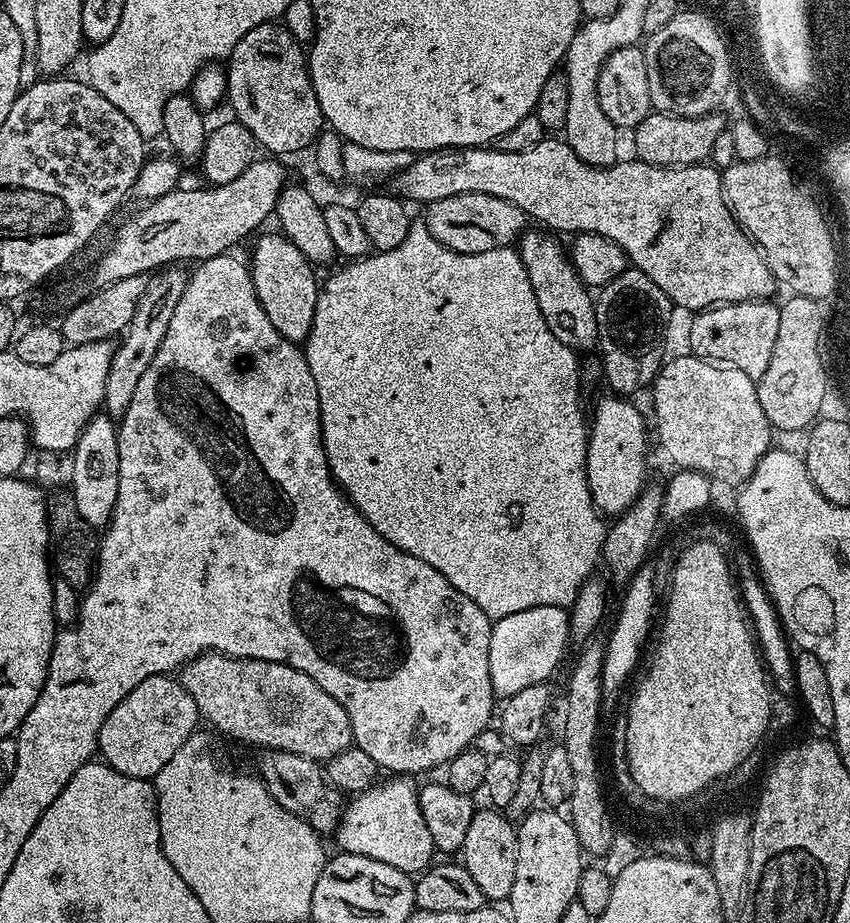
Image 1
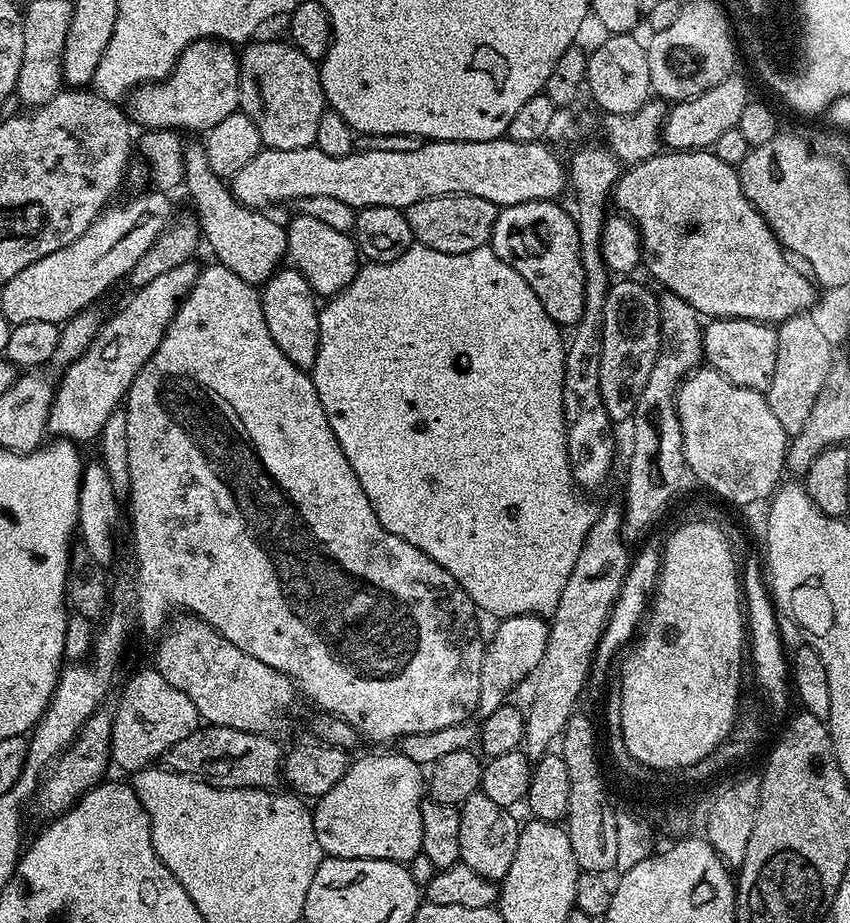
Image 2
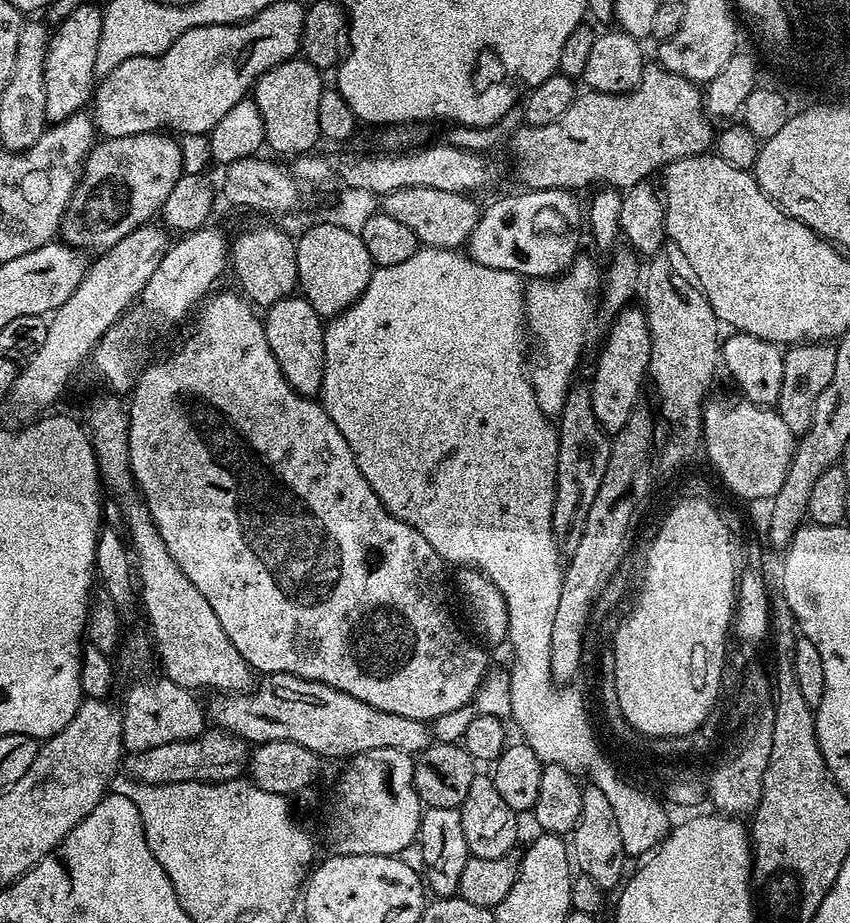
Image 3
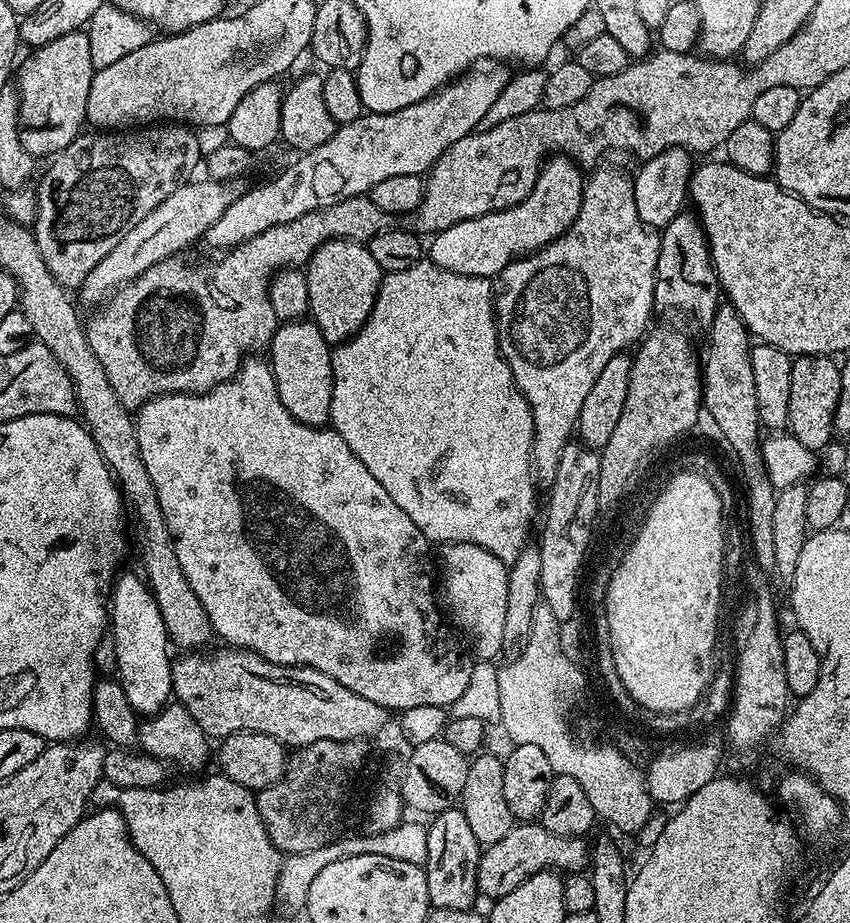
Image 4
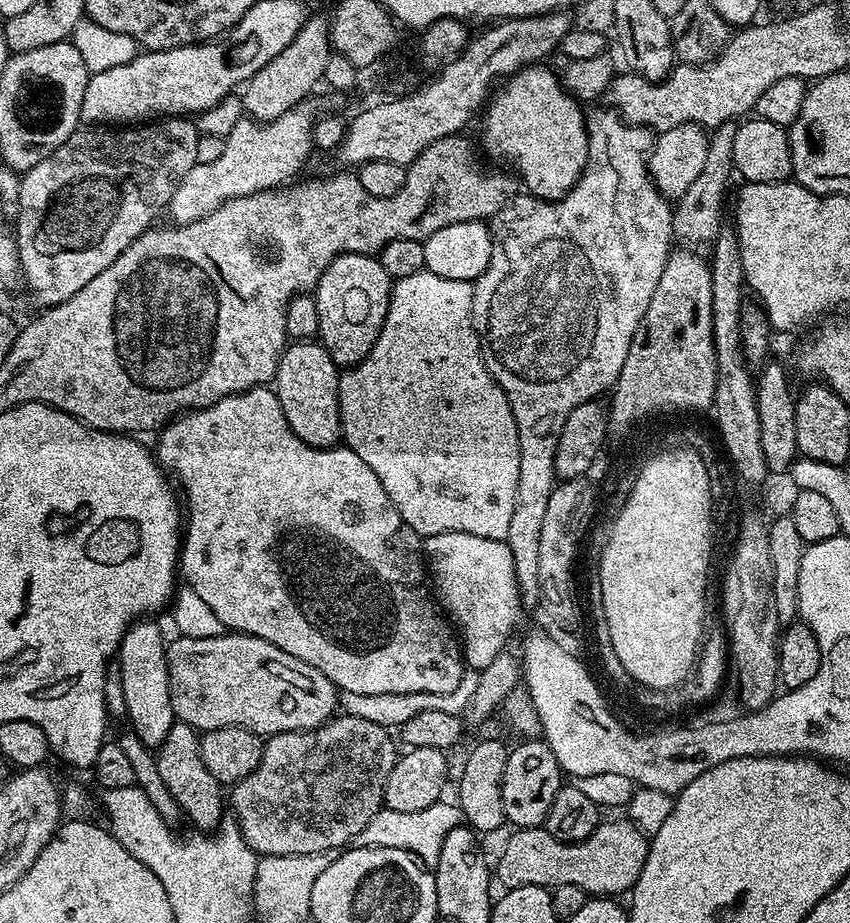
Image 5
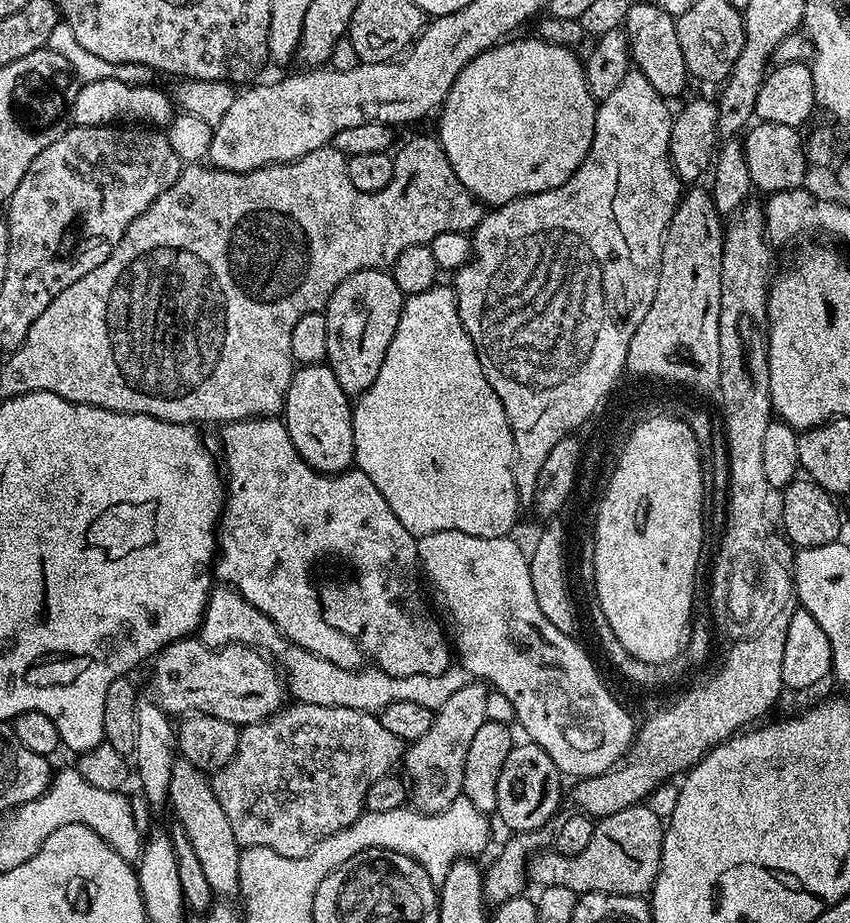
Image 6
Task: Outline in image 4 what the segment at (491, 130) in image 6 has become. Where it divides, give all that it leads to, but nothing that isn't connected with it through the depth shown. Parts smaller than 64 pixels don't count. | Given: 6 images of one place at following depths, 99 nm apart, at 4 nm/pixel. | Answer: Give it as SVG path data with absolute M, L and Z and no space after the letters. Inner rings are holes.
M552 154L545 159L530 197L532 208L520 206L514 221L514 234L518 238L519 247L525 252L544 248L576 221L582 206L585 179L585 173L571 156Z

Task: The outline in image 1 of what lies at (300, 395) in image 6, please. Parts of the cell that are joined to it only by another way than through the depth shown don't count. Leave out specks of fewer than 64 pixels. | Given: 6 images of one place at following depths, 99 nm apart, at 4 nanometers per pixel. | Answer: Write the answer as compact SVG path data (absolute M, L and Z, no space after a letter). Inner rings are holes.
M283 234L276 236L255 237L256 245L252 248L250 271L254 290L258 294L258 302L262 302L262 310L266 310L266 318L274 325L274 330L282 334L292 344L303 345L310 334L310 326L314 326L314 306L318 291L317 269Z

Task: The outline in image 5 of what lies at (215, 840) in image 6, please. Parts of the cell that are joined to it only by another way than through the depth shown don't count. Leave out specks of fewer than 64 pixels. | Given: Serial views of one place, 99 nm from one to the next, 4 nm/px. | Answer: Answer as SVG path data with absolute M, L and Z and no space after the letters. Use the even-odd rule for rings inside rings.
M175 723L170 734L161 742L154 752L158 774L162 774L162 782L166 782L166 790L174 794L174 802L178 802L181 813L193 825L193 829L205 834L219 828L221 820L226 816L226 796L222 793L222 786L206 770L206 762L202 762L202 750L200 749L200 736L197 729L189 724Z

